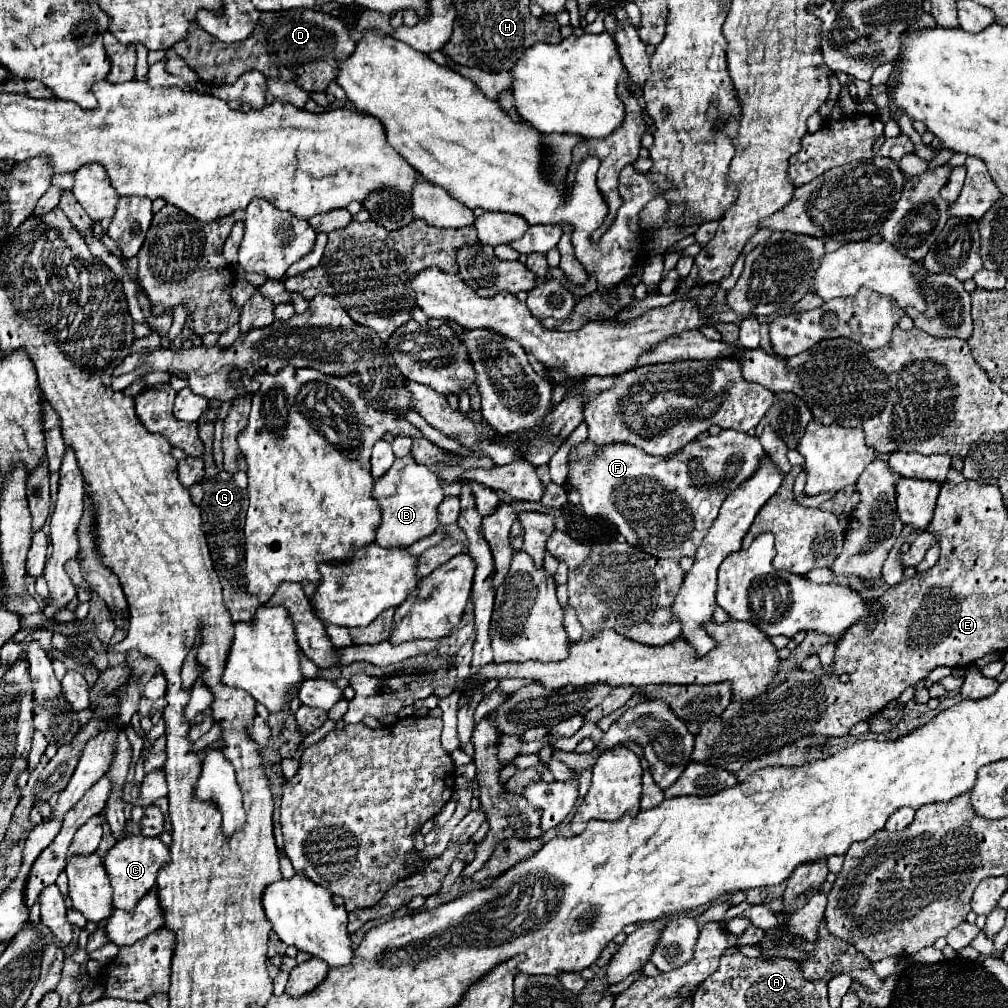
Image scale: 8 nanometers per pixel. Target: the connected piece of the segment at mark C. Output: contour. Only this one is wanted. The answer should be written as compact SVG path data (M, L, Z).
M126 836L122 840L118 840L104 856L104 868L106 874L110 878L110 886L112 886L112 906L114 908L122 908L122 910L132 910L136 906L136 902L150 890L156 886L156 876L158 870L162 868L162 862L166 862L168 856L168 846L156 836L156 838L148 838L148 836Z

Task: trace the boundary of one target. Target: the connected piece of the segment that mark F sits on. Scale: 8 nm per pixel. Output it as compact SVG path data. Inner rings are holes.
M730 428L722 430L718 436L694 440L670 456L650 456L632 444L596 446L590 440L576 444L572 452L576 452L578 458L568 460L568 488L578 492L584 514L590 518L610 520L628 544L648 552L650 556L676 560L682 556L694 556L702 534L706 534L706 526L710 526L710 522L716 518L724 498L742 482L752 478L766 460L766 452L756 436Z

